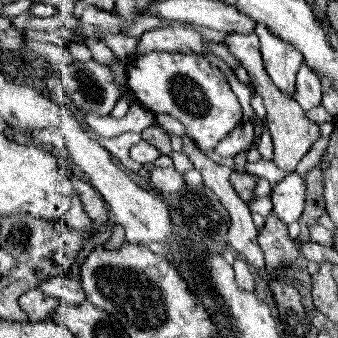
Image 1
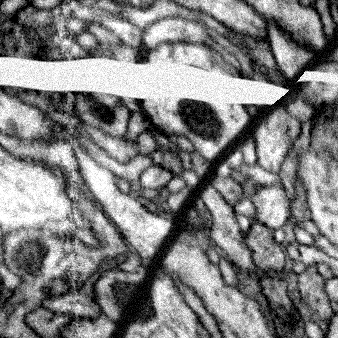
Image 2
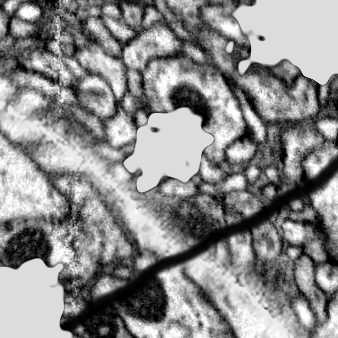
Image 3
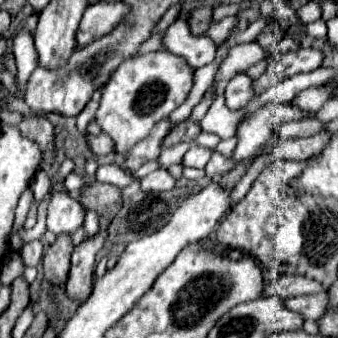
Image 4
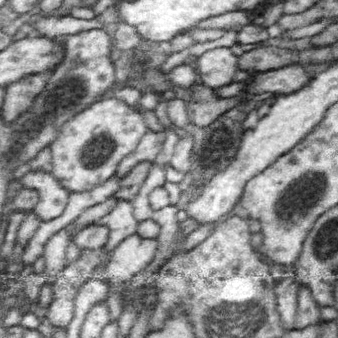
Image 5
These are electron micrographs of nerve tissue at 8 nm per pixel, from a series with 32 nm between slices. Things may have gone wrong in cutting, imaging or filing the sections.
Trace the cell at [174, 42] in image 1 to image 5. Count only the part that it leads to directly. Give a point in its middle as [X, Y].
[53, 199]

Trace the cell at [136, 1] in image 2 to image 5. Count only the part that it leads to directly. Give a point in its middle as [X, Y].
[25, 201]

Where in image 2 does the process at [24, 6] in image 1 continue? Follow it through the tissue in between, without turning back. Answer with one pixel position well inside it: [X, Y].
[8, 8]

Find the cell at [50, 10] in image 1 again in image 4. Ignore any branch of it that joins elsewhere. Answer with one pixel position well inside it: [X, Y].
[311, 12]

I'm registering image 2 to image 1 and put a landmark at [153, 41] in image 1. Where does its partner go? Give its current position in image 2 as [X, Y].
[165, 30]

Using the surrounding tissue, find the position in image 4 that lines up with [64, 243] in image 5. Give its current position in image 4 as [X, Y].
[241, 64]

